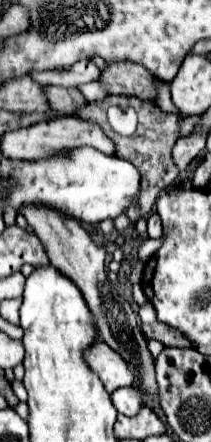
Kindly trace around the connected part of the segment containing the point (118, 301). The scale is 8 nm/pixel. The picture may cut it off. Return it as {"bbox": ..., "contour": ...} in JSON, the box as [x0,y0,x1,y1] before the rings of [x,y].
{"bbox":[20,206,160,412],"contour":[[[22,206],[20,214],[28,220],[28,224],[34,228],[34,234],[44,244],[46,254],[50,258],[50,264],[56,266],[62,274],[66,274],[80,288],[80,292],[84,294],[86,304],[88,304],[88,308],[96,320],[96,326],[98,326],[102,340],[112,350],[122,354],[122,358],[126,358],[126,362],[130,362],[130,366],[140,374],[138,376],[140,388],[144,388],[148,400],[152,400],[154,408],[160,412],[158,390],[156,390],[158,384],[156,384],[156,376],[154,376],[154,358],[148,352],[146,338],[138,326],[138,316],[132,310],[132,304],[122,294],[118,294],[116,286],[106,276],[104,248],[100,248],[92,242],[90,234],[80,226],[78,220],[74,220],[68,214],[58,212],[50,206]]]}

